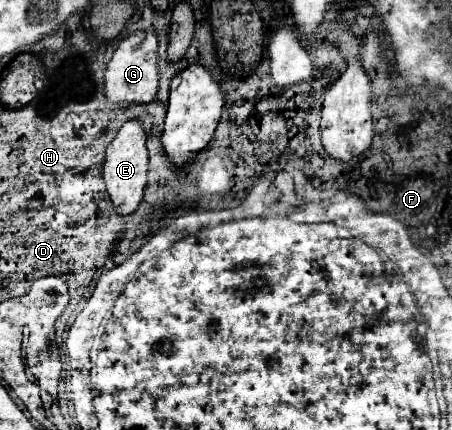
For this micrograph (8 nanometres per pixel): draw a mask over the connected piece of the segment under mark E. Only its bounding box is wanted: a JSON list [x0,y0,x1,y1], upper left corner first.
[104,119,148,215]

